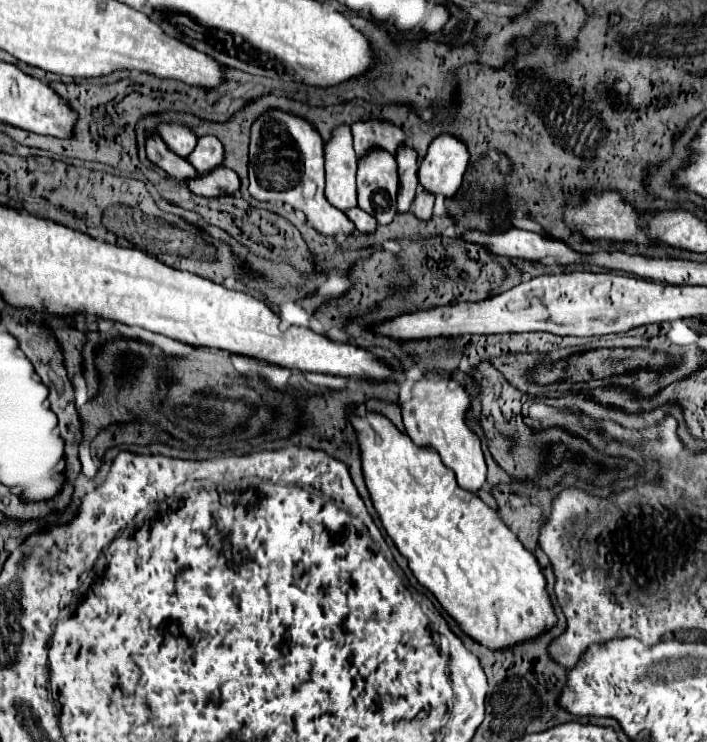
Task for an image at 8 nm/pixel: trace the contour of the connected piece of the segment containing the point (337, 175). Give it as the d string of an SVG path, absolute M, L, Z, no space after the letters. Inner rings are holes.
M339 125L333 131L331 141L325 145L325 173L327 201L339 211L357 207L357 157L353 151L351 129L347 125Z

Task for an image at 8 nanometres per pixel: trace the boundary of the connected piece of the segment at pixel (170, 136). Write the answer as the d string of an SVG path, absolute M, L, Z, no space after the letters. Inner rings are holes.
M161 123L159 133L161 133L161 139L165 141L167 149L175 151L175 155L185 157L185 159L189 157L191 149L195 149L195 145L197 145L195 133L189 127L183 127L183 125L165 125L165 123Z

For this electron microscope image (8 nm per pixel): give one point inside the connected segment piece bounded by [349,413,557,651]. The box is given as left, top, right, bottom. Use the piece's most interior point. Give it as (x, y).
(456, 546)

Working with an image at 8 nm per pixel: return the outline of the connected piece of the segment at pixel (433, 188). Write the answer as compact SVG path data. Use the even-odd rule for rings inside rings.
M439 135L419 165L419 185L431 195L455 197L463 183L469 153L467 147L451 135Z

